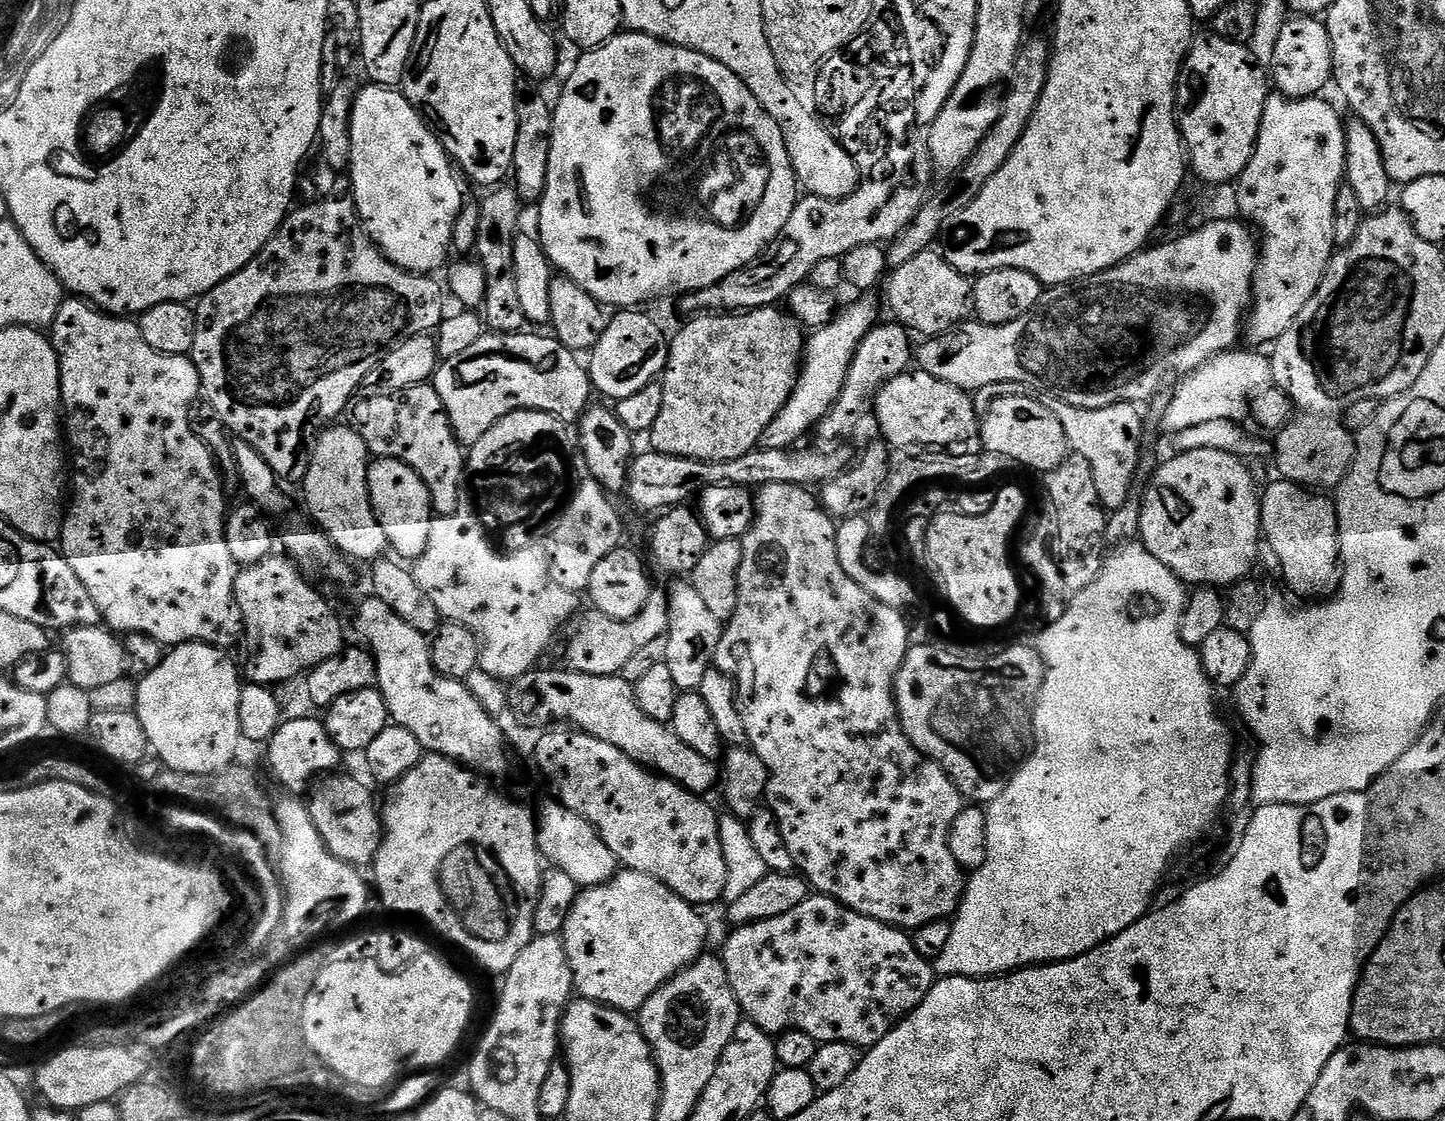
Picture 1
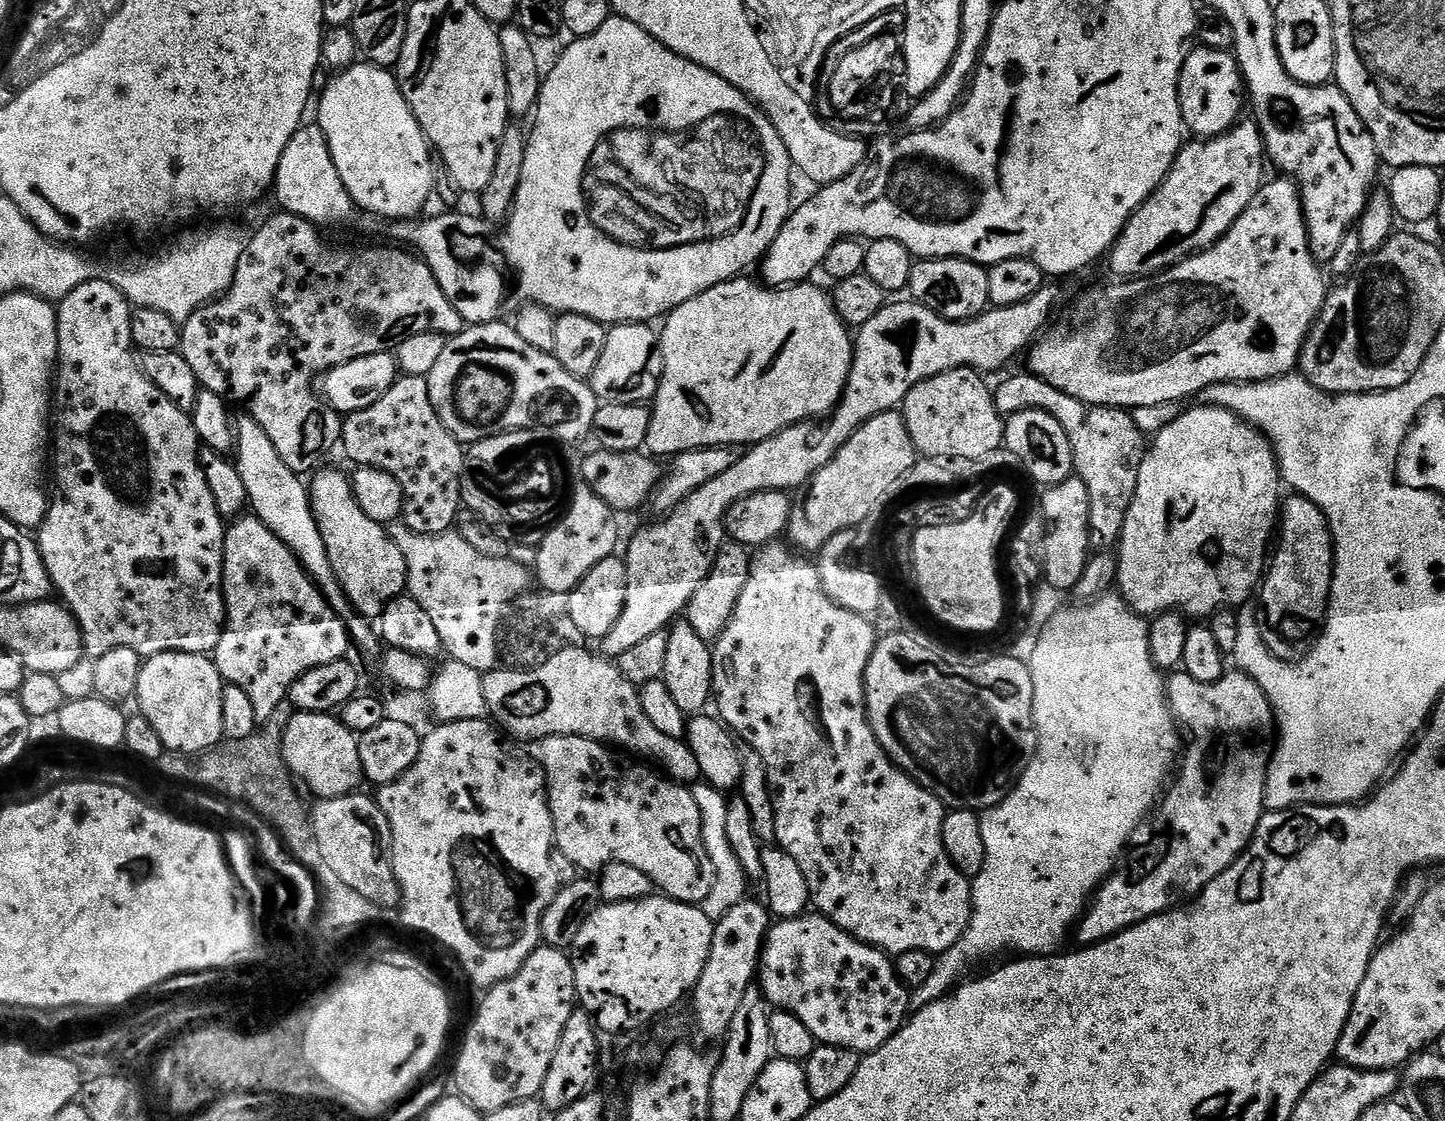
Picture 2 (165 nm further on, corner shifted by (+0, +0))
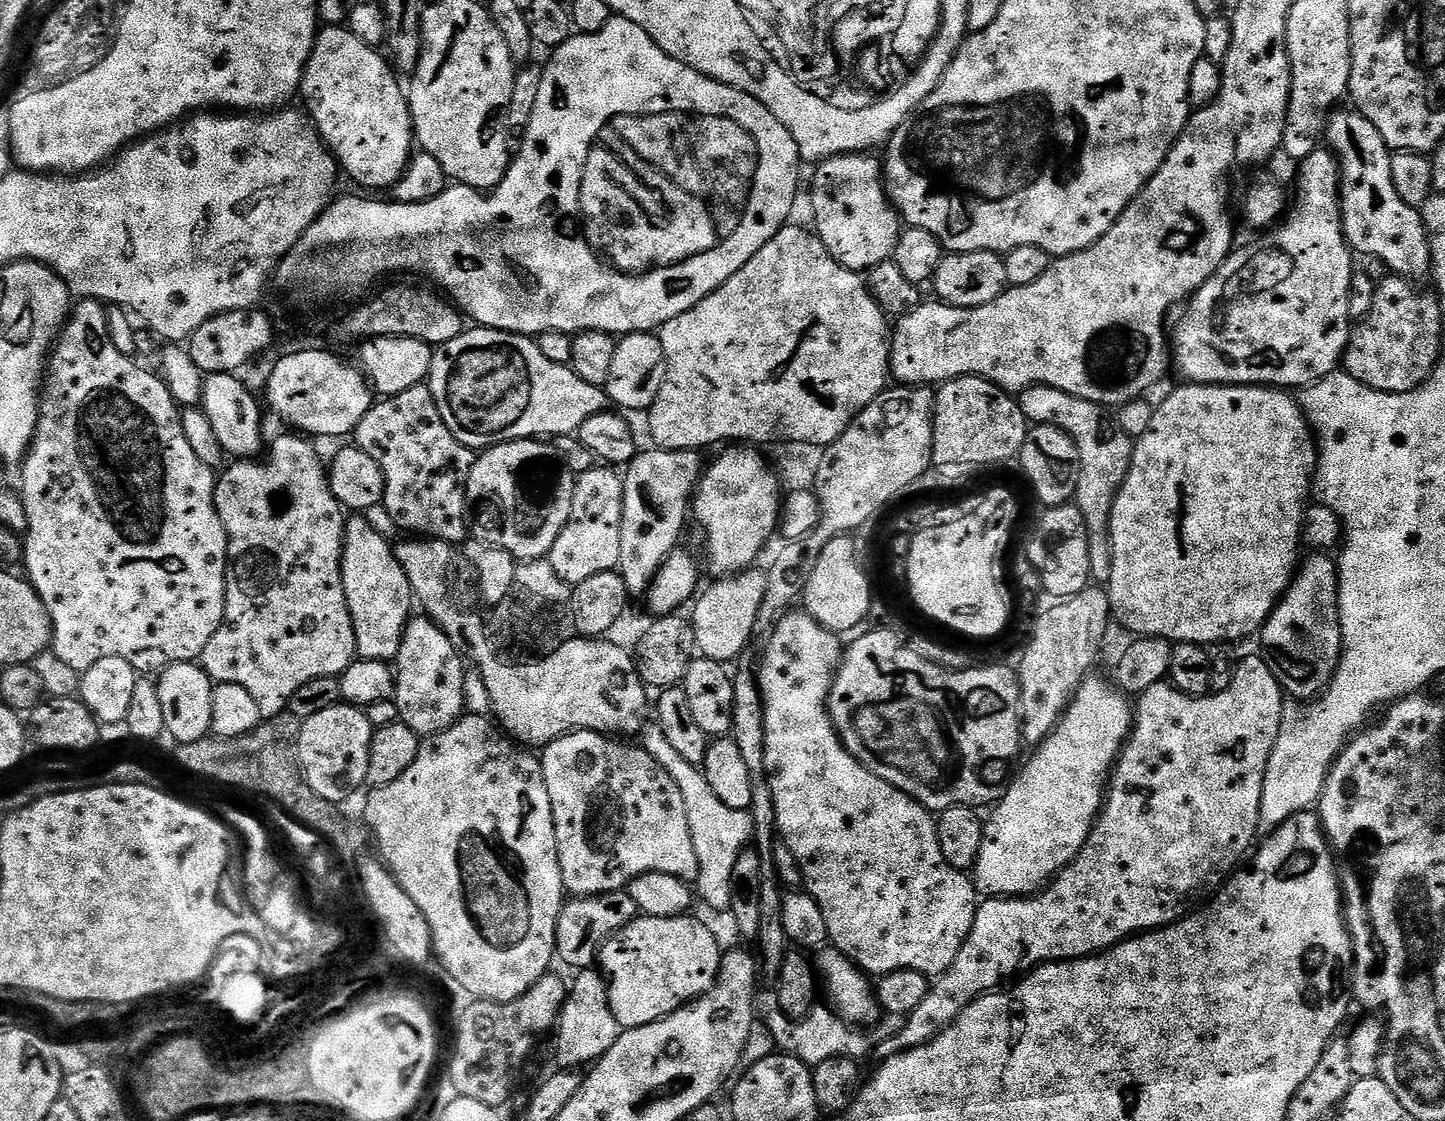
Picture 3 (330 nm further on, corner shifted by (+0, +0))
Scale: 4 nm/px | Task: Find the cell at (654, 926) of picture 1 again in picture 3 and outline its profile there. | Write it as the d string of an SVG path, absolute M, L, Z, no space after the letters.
M639 915L635 920L631 920L622 930L618 930L612 935L607 942L600 947L598 957L598 968L608 981L608 997L610 998L610 1010L614 1010L614 1018L620 1024L621 1029L637 1028L638 1026L646 1026L650 1022L658 1022L662 1018L666 1018L674 1010L678 1010L684 1004L688 1004L691 1000L696 1000L704 992L712 989L716 983L717 970L720 968L720 958L722 955L722 947L716 941L716 936L703 924L700 920L691 920L691 915L671 916L670 918L654 918L653 916Z

